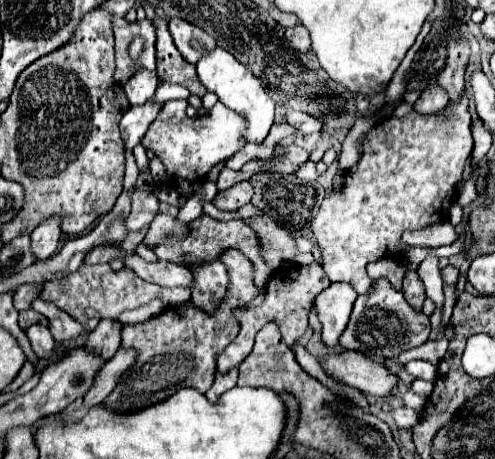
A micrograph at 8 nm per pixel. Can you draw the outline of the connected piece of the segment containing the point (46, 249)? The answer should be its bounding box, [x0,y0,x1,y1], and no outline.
[30,215,62,261]

